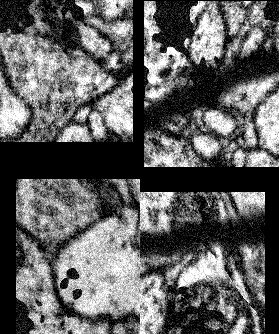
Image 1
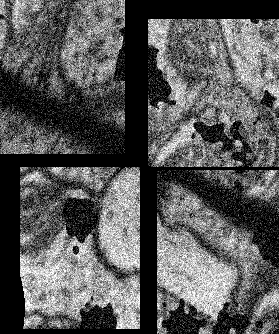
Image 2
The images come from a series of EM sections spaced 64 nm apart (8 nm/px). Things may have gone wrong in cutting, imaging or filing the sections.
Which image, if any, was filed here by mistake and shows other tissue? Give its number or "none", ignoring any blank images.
none

